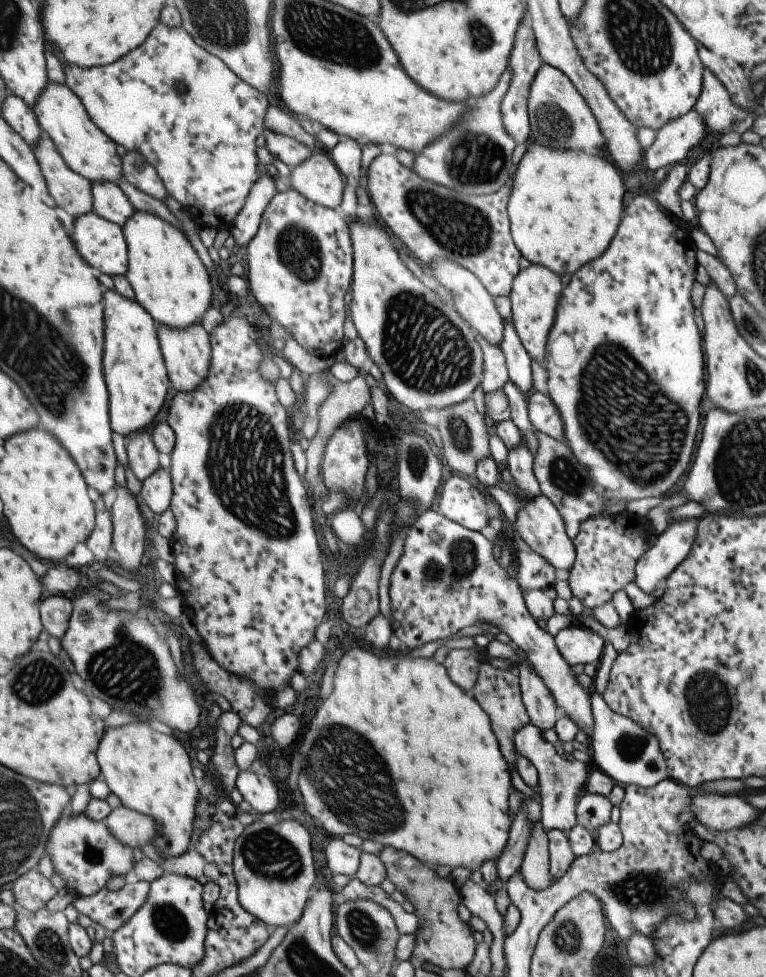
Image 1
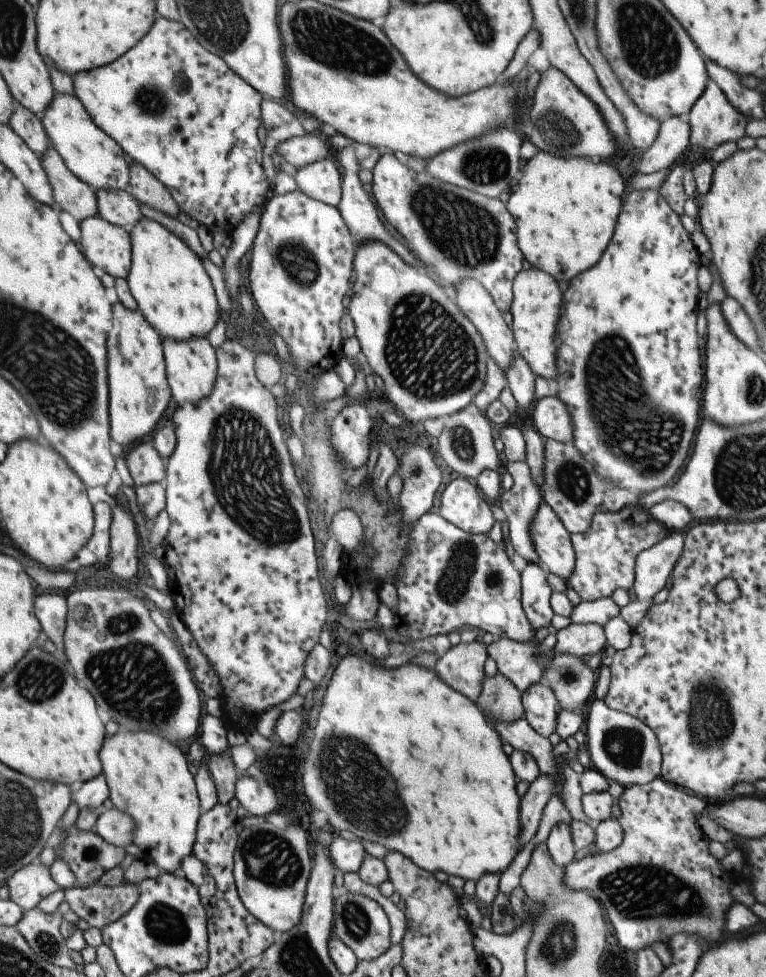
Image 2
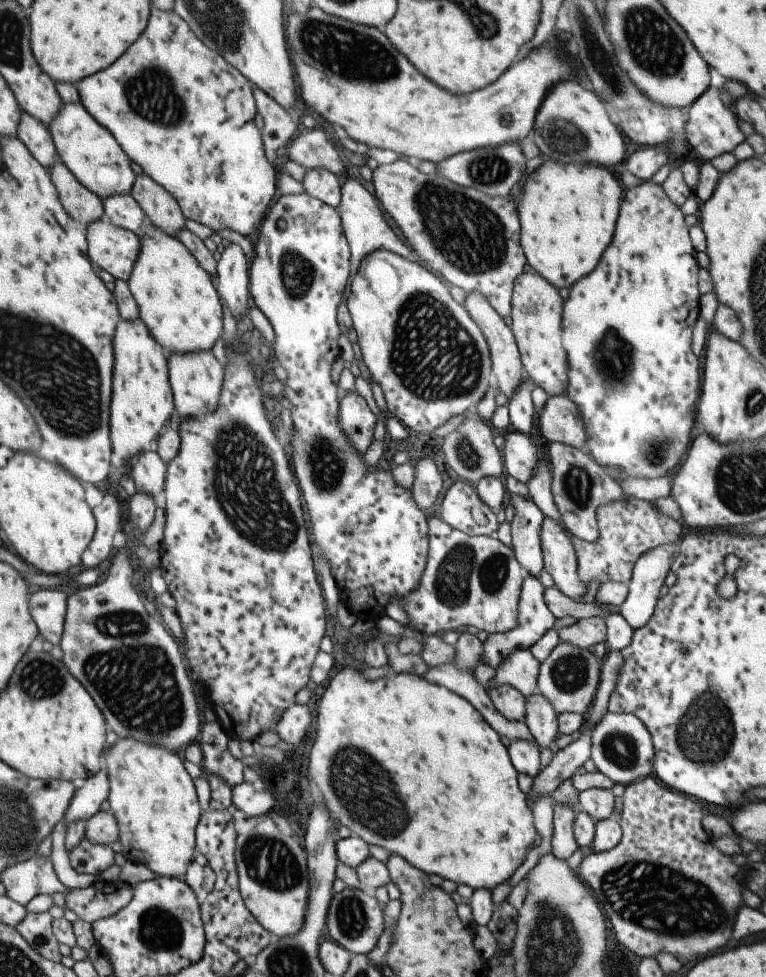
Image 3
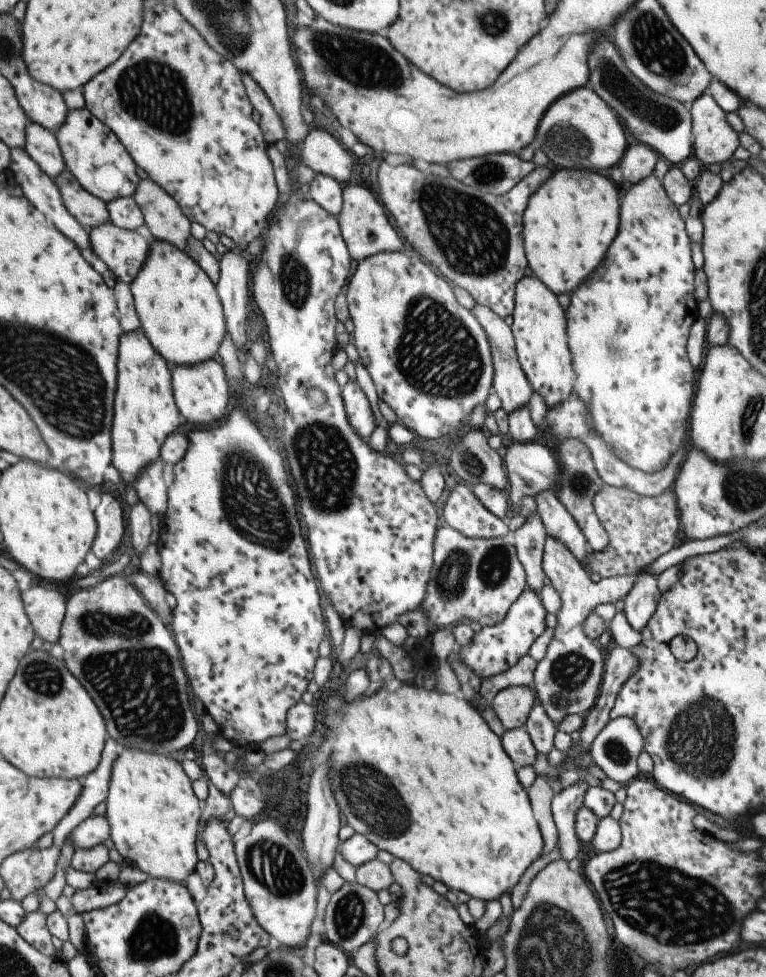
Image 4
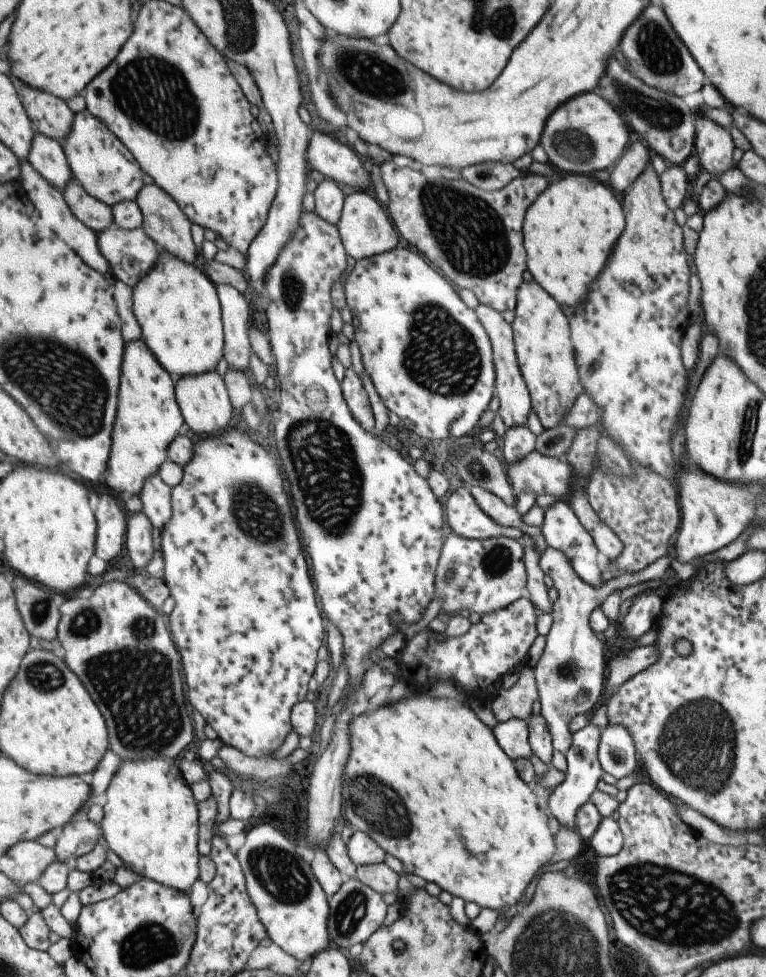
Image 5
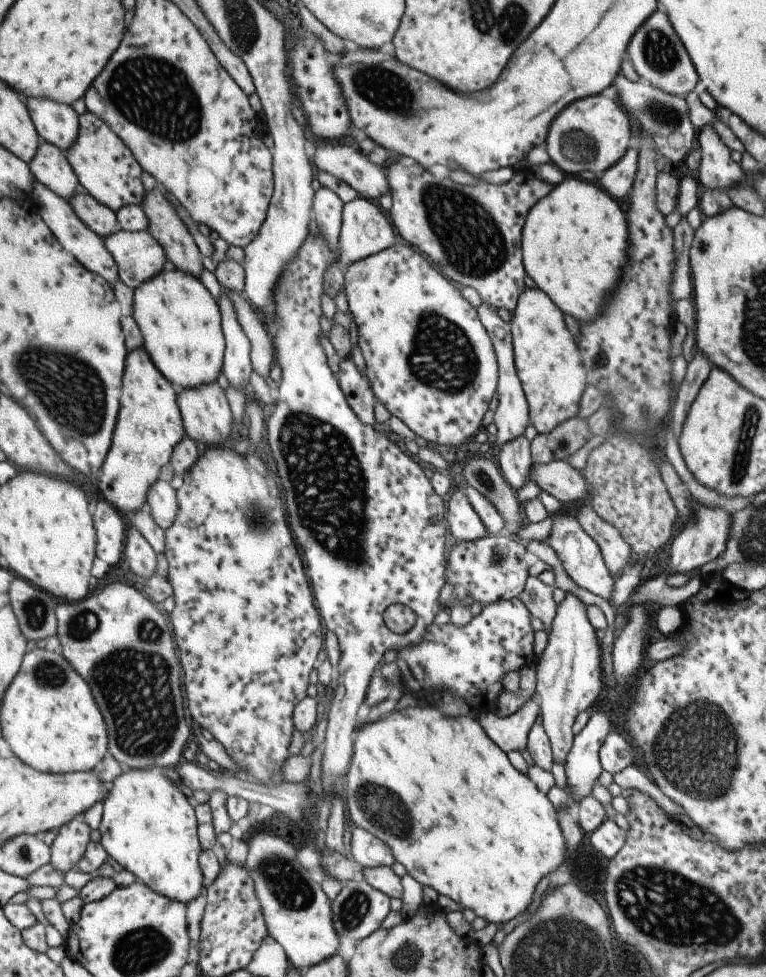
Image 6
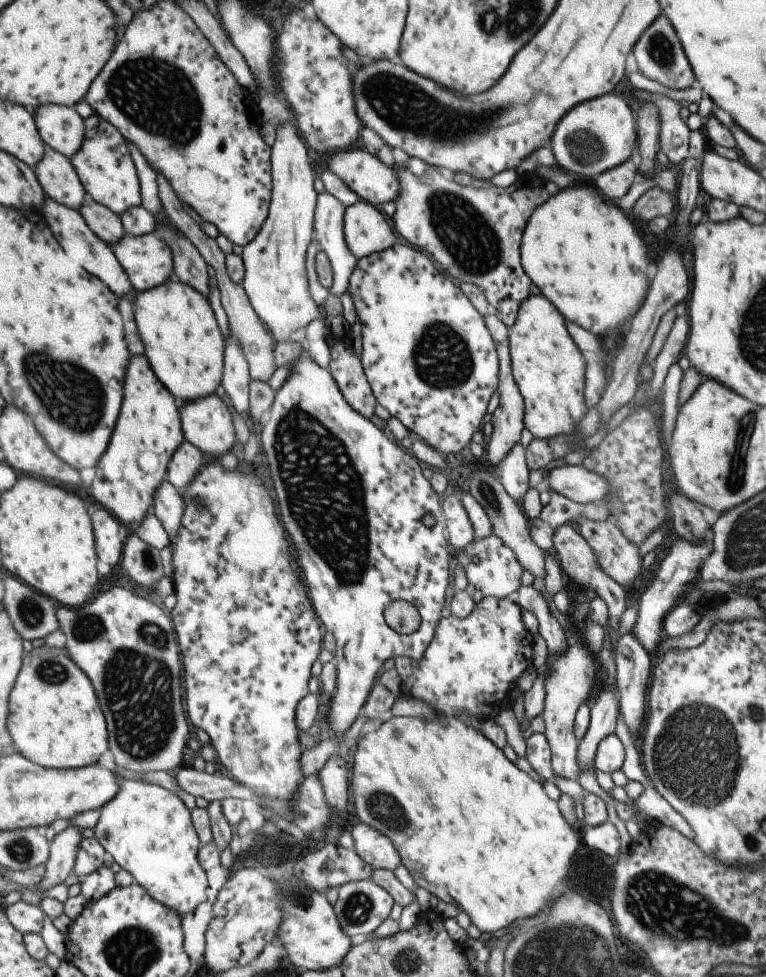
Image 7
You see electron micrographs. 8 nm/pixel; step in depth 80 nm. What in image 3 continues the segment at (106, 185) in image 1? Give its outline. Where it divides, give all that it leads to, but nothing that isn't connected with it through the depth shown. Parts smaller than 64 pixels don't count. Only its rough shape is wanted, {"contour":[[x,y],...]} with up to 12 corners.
{"contour":[[132,194],[104,199],[115,226],[139,232],[148,215]]}

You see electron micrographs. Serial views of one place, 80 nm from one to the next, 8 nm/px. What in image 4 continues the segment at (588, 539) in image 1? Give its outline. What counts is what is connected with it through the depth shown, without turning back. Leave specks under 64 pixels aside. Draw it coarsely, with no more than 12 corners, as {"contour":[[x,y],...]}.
{"contour":[[603,484],[592,509],[608,539],[584,570],[635,575],[675,544],[671,488]]}

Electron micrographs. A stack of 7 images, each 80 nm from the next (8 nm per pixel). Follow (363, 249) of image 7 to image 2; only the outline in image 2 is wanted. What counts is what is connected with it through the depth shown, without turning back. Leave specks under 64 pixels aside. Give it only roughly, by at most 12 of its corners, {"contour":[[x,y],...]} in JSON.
{"contour":[[355,144],[332,157],[341,180],[338,209],[354,248],[383,242],[405,264],[417,261],[385,230],[357,174]]}

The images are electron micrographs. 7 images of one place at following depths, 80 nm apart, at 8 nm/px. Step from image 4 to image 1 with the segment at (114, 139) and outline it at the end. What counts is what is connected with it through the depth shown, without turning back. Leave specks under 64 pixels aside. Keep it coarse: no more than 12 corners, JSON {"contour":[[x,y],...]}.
{"contour":[[69,85],[34,106],[74,171],[125,180],[117,143]]}

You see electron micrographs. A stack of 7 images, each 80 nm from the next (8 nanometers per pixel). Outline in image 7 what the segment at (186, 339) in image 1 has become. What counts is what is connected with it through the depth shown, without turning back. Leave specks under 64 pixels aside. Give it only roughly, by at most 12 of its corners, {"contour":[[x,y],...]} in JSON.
{"contour":[[211,394],[183,403],[187,442],[207,459],[238,442],[231,410]]}

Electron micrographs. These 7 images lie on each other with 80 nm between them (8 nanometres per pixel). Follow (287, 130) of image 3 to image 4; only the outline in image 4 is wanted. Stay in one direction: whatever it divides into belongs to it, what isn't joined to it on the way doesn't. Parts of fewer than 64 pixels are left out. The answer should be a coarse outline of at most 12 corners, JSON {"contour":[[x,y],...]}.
{"contour":[[245,74],[246,94],[259,113],[264,141],[285,139],[284,124],[257,83]]}

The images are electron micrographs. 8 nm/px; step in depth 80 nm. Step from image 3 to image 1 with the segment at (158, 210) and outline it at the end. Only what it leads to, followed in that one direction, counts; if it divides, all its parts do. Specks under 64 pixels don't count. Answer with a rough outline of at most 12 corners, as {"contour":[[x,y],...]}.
{"contour":[[126,150],[125,179],[166,202],[169,192],[143,154]]}

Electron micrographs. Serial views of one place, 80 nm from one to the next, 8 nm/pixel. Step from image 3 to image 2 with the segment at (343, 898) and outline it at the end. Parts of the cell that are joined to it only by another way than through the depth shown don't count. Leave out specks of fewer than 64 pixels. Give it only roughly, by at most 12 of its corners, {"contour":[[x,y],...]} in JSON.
{"contour":[[371,898],[333,900],[331,936],[357,961],[391,945],[387,916]]}

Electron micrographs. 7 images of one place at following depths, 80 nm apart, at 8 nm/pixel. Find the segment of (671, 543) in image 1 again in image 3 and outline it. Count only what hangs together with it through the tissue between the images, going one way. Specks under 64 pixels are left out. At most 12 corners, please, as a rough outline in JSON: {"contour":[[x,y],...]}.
{"contour":[[677,543],[637,558],[618,614],[634,632],[651,618]]}

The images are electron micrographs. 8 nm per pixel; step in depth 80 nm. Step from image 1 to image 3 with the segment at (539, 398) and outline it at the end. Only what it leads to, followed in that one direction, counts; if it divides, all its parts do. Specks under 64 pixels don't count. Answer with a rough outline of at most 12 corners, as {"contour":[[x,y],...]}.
{"contour":[[567,394],[548,397],[535,419],[547,443],[588,452],[581,414]]}

